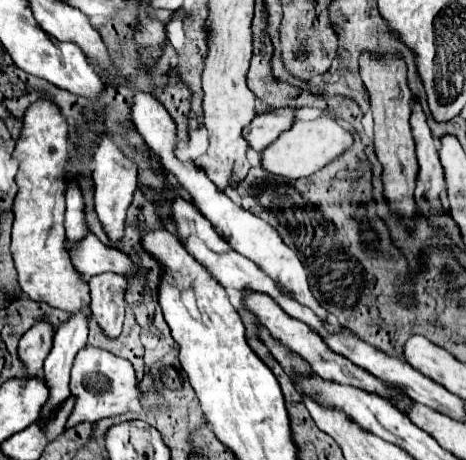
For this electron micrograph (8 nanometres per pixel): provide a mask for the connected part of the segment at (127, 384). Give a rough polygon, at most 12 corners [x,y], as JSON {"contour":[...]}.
{"contour":[[94,346],[76,354],[66,422],[96,424],[132,410],[130,362]]}

